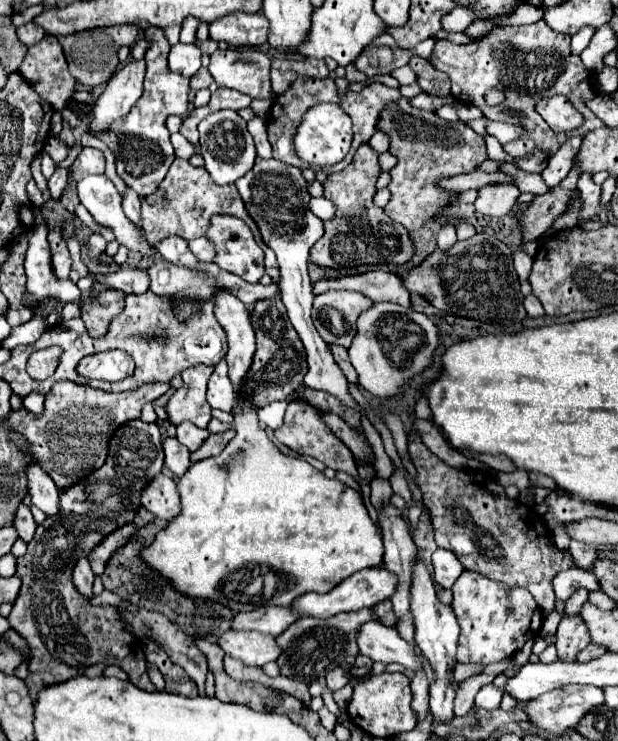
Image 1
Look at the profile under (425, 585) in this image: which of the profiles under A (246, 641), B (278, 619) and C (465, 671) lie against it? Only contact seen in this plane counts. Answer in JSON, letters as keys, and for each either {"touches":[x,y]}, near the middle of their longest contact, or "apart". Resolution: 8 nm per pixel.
{"A":"apart","B":"apart","C":{"touches":[453,674]}}

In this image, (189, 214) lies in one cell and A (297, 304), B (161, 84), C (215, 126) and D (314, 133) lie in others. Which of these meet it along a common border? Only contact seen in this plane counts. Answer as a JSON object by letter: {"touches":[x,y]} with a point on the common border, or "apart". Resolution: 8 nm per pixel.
{"A":{"touches":[246,208]},"B":{"touches":[161,181]},"C":{"touches":[214,180]},"D":"apart"}

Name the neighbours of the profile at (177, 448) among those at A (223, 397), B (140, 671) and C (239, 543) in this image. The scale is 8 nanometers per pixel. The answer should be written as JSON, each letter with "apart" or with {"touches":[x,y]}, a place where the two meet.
{"A":"apart","B":{"touches":[163,454]},"C":{"touches":[184,472]}}

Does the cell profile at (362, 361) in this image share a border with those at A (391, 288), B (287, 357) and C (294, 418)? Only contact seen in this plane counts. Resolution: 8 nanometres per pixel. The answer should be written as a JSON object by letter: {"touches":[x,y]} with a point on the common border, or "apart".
{"A":{"touches":[393,302]},"B":"apart","C":"apart"}

